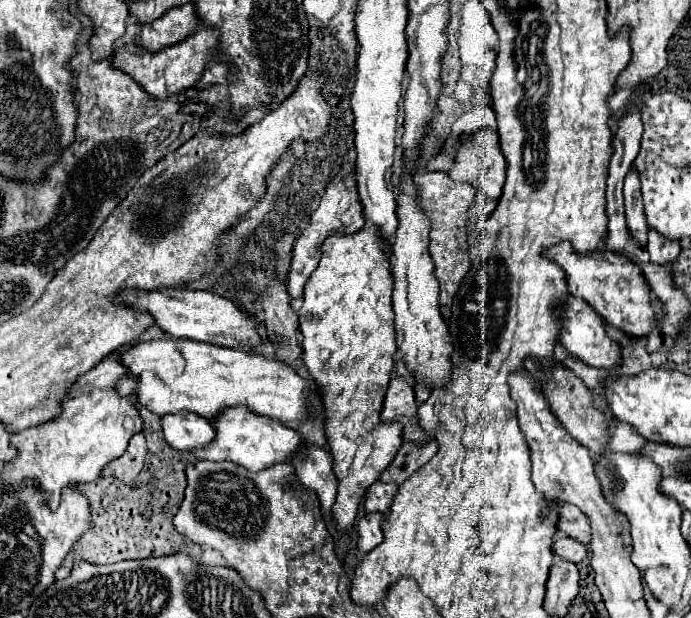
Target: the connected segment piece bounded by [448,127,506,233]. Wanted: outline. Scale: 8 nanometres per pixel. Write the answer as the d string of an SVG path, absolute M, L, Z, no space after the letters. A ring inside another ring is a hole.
M484 127L478 133L472 133L470 139L464 139L462 149L458 151L458 157L456 157L456 165L448 175L454 181L472 183L476 187L476 191L478 191L476 203L470 209L472 217L470 217L470 225L468 225L468 233L474 233L478 229L478 225L482 225L492 215L492 209L496 207L496 201L500 199L504 181L506 181L506 159L504 159L502 151L500 151L498 133L492 131L490 127ZM472 225L476 225L476 227L472 227Z

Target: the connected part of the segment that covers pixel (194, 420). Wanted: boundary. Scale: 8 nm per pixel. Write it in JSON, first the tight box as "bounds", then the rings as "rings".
{"bounds":[162,413,216,451],"rings":[[[174,413],[162,417],[162,431],[172,449],[192,451],[204,449],[216,437],[216,429],[204,417],[196,417],[196,413]]]}

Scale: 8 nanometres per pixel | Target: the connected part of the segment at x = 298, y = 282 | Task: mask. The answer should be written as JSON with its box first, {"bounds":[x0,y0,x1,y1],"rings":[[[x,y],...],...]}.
{"bounds":[288,163,364,297],"rings":[[[344,163],[342,169],[338,171],[338,175],[332,177],[332,181],[326,185],[316,211],[312,211],[310,215],[310,223],[308,227],[302,231],[302,235],[298,237],[294,249],[292,249],[292,265],[290,265],[290,281],[288,281],[288,293],[290,297],[300,297],[302,289],[308,281],[308,277],[312,275],[312,271],[318,267],[320,261],[320,245],[322,241],[330,235],[330,233],[356,233],[364,227],[364,209],[360,203],[360,195],[356,189],[356,179],[354,179],[354,163]]]}

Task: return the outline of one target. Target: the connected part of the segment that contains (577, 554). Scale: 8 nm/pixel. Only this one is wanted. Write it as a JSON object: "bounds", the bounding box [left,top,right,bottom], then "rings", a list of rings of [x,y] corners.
{"bounds":[554,535,588,563],"rings":[[[558,535],[556,541],[554,541],[554,553],[558,557],[564,557],[564,559],[570,559],[570,561],[578,563],[588,555],[588,547],[578,539],[572,539],[572,537],[566,537],[566,535]]]}

